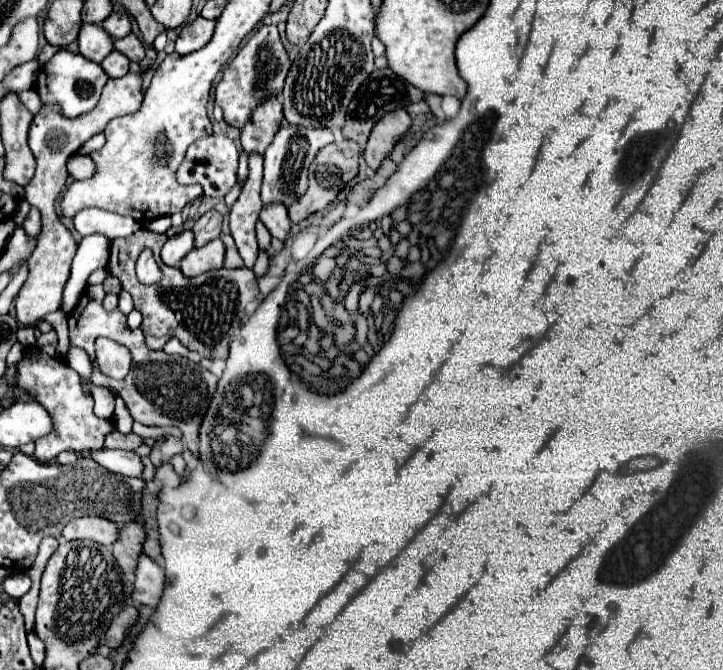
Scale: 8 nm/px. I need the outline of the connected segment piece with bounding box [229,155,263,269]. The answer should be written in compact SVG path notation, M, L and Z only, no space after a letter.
M249 155L249 179L243 185L243 191L229 213L231 237L237 243L237 249L245 261L245 267L253 267L259 247L255 239L255 221L259 219L261 203L261 181L263 181L263 155Z

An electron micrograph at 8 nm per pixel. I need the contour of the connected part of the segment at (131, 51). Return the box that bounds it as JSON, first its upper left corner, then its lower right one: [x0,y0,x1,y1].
[115,33,145,63]

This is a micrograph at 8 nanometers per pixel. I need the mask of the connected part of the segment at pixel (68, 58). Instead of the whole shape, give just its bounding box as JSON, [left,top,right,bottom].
[35,49,107,117]

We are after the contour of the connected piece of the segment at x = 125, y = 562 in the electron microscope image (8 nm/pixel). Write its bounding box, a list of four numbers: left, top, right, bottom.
[113,523,145,573]

